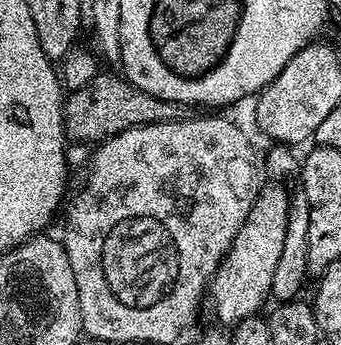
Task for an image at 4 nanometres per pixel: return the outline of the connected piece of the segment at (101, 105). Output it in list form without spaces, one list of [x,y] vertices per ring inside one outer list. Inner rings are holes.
[[[99,72],[93,82],[72,91],[66,97],[64,119],[70,141],[77,144],[98,144],[103,139],[111,138],[134,126],[174,122],[180,117],[181,107],[176,102],[149,96],[149,92],[141,92],[141,88],[132,86],[126,77],[118,77]]]

